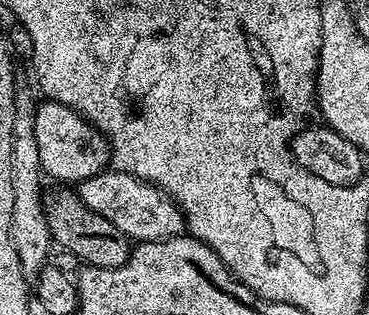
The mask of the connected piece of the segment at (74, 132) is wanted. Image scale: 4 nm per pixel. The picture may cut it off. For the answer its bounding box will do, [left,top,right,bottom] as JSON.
[35,100,108,184]

